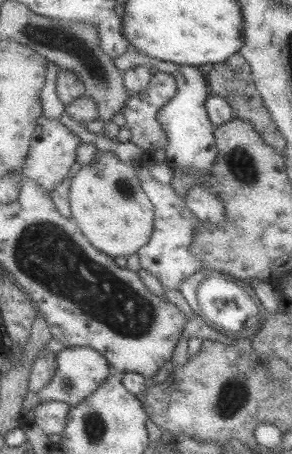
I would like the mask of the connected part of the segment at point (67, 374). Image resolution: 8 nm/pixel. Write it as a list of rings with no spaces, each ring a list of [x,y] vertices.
[[[72,347],[64,348],[55,354],[56,371],[50,383],[37,392],[26,392],[21,403],[21,423],[31,424],[34,418],[33,410],[35,407],[45,404],[49,401],[61,401],[71,406],[77,406],[89,395],[95,392],[95,389],[103,381],[109,378],[109,365],[107,361],[97,351],[89,347]]]

